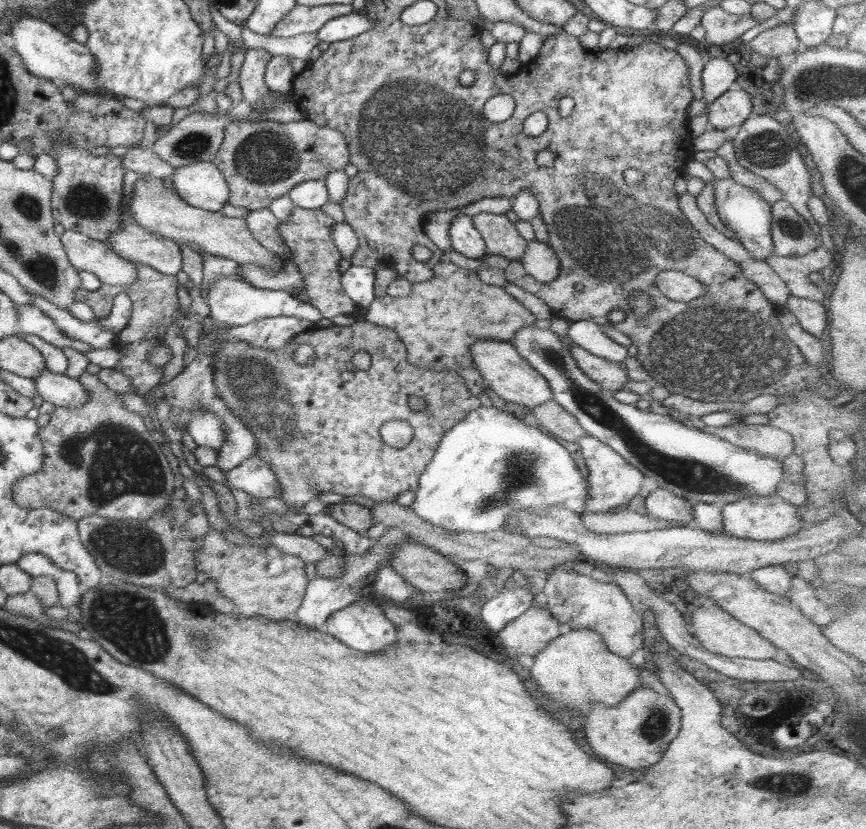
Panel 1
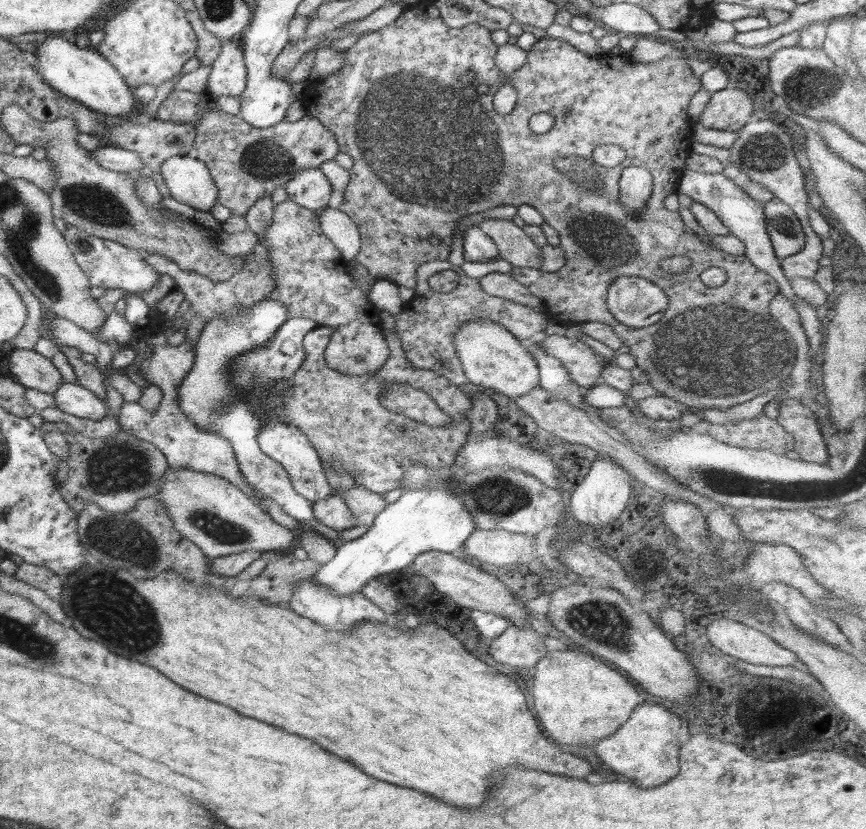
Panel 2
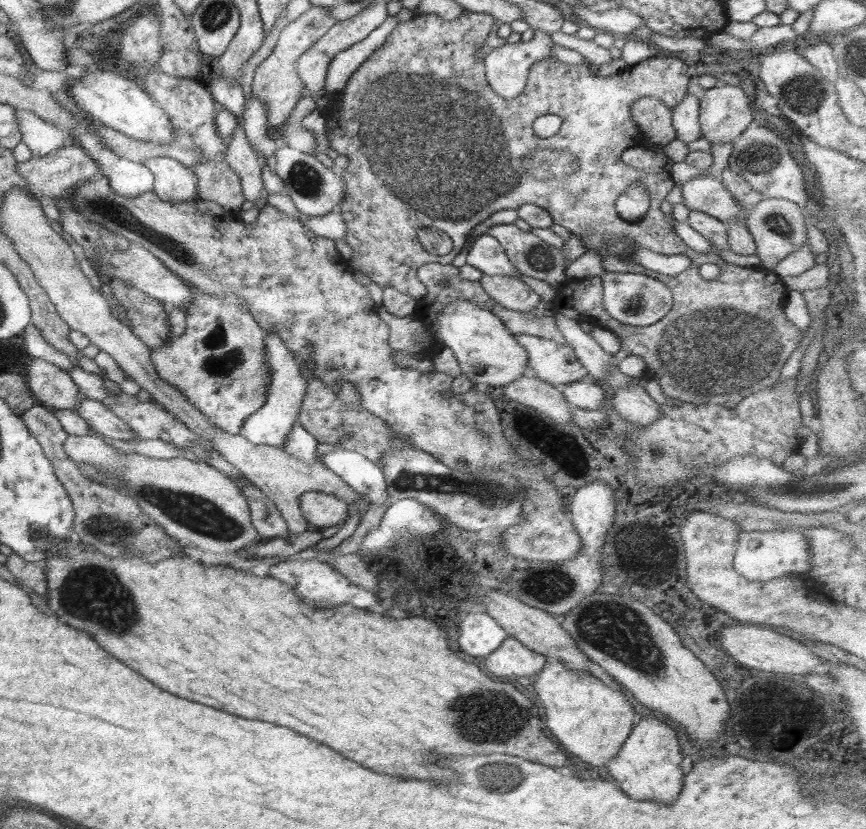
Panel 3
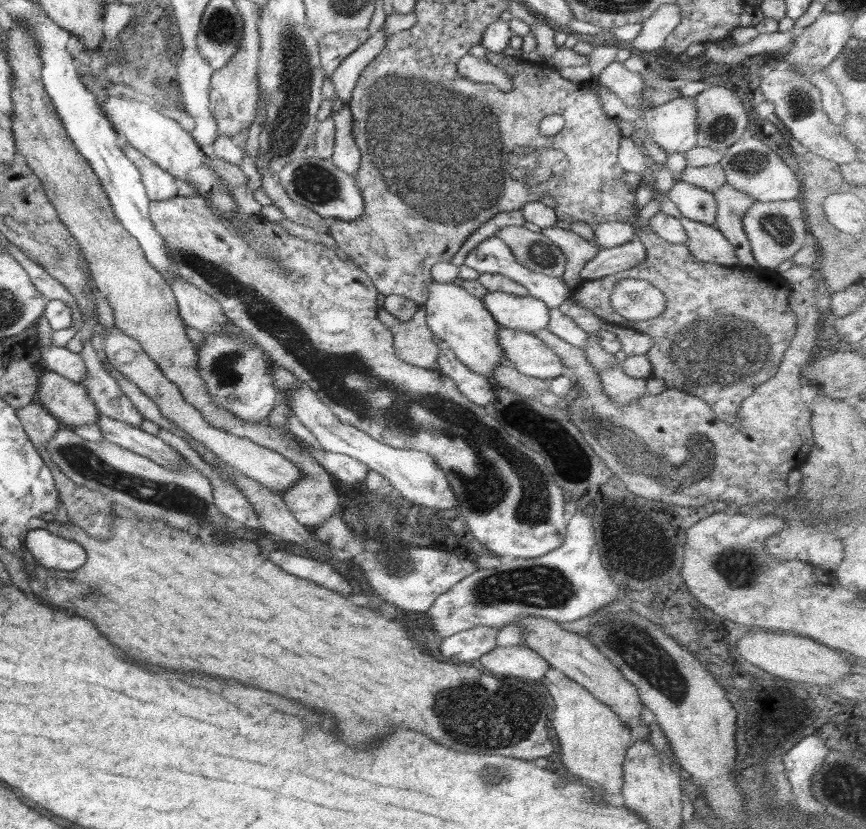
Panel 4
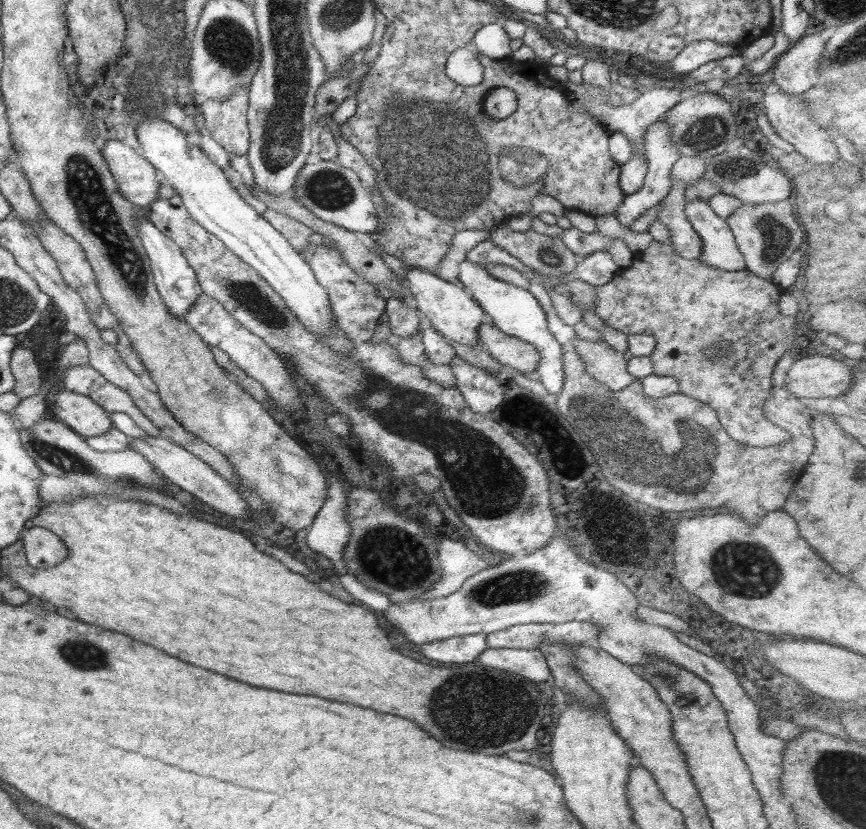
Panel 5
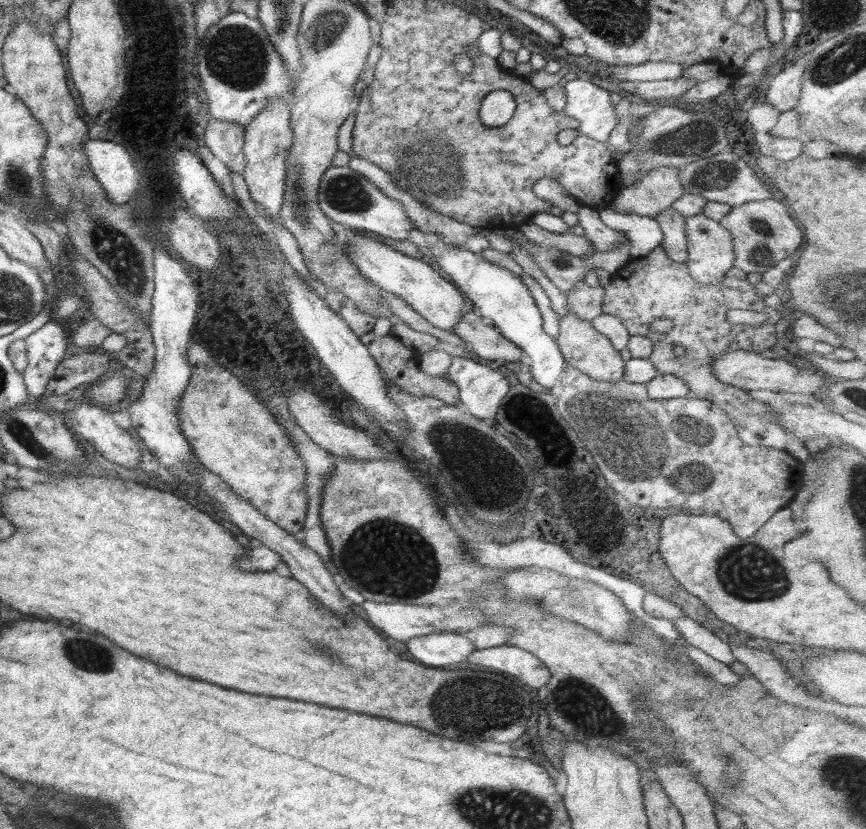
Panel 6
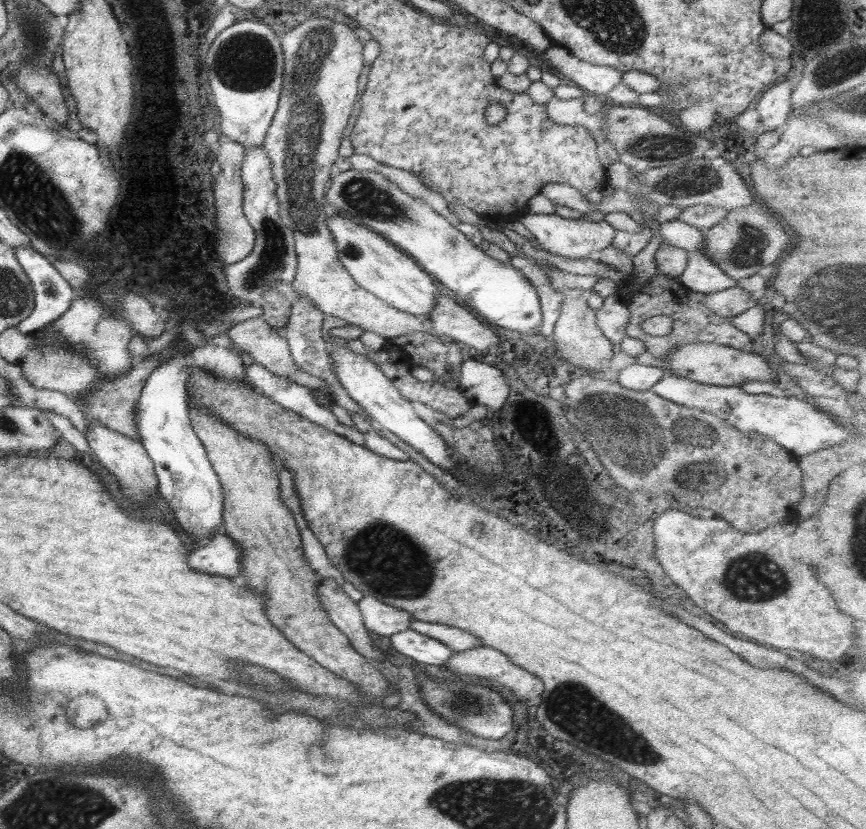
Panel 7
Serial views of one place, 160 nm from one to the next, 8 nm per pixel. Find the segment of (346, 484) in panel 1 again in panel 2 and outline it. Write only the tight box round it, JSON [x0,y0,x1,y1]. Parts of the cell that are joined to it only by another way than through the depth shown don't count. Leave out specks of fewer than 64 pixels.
[265,326,472,494]

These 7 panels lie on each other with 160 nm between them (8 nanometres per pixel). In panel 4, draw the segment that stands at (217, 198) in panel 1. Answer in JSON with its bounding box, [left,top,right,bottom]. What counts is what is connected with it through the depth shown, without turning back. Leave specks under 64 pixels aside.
[122,145,178,201]

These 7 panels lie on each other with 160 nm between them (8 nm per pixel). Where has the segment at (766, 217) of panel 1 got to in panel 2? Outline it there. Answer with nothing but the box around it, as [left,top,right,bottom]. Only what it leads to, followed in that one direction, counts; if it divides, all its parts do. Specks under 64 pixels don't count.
[678,169,824,364]

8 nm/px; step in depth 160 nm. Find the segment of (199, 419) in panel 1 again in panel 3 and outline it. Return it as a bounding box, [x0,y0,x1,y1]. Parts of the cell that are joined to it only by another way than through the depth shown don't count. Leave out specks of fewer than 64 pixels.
[240,330,306,448]

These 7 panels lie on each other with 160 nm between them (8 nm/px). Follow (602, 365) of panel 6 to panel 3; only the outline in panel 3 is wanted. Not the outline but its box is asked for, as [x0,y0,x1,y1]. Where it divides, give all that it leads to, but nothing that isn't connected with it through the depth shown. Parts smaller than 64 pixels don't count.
[611,383,662,425]

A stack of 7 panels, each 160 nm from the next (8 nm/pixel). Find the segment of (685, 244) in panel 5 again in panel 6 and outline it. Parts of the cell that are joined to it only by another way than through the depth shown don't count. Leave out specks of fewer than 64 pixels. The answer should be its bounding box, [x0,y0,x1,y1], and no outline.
[655,206,688,262]

